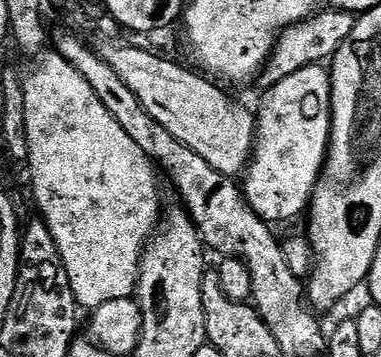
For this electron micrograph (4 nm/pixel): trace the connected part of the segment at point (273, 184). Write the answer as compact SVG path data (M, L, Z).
M323 64L307 65L263 91L260 113L258 109L255 114L256 143L252 146L252 159L242 177L242 188L252 212L264 221L277 223L288 221L299 213L301 216L307 210L320 174L324 171L328 142L332 140L332 74Z

